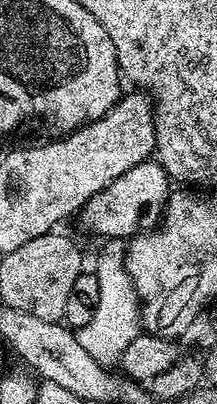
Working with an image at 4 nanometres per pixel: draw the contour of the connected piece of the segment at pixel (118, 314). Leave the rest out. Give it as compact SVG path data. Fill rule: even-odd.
M104 239L102 244L103 249L93 268L93 275L99 283L97 310L93 310L93 318L84 328L78 329L77 335L81 346L89 350L89 355L96 362L104 366L115 366L122 361L125 346L129 346L129 342L141 334L139 299L127 273L127 244L121 240L108 239Z

